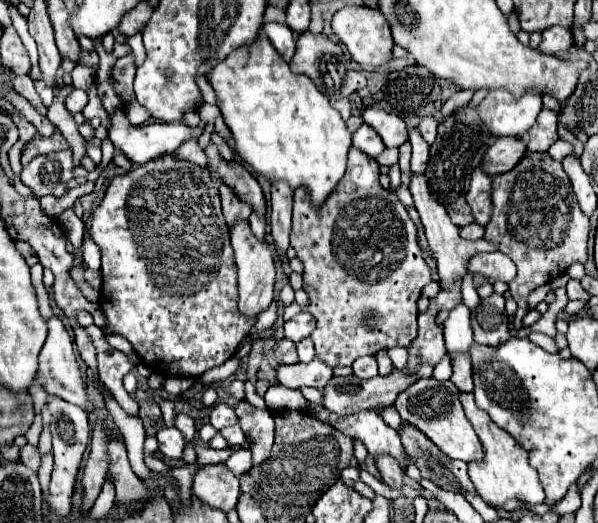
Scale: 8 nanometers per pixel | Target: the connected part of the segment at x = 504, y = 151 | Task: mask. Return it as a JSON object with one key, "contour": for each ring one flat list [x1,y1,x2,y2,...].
{"contour":[[496,139,488,153,484,155,484,171,488,175,500,175,510,171,522,157,526,155,524,151,524,141,522,139]]}

